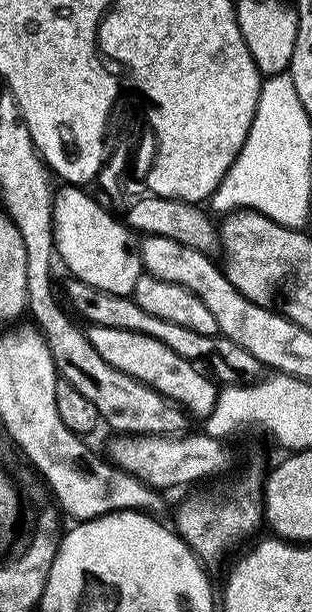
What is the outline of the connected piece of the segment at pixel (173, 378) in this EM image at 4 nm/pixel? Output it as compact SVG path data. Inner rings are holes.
M91 326L87 330L87 339L91 341L93 348L97 348L97 352L101 352L106 362L113 364L113 368L133 376L161 396L173 400L182 406L192 419L205 420L213 412L220 387L196 363L177 356L177 352L173 352L173 348L167 348L161 340L153 340L153 336L121 328L104 326Z

